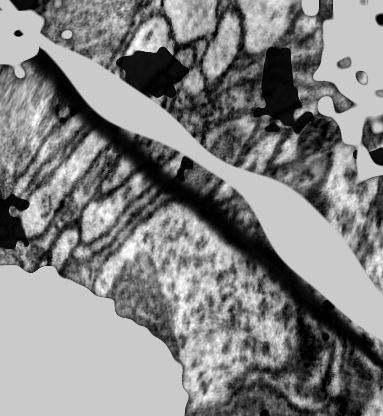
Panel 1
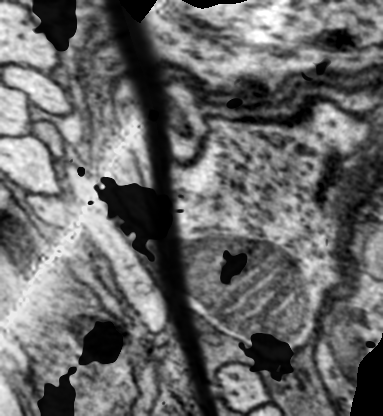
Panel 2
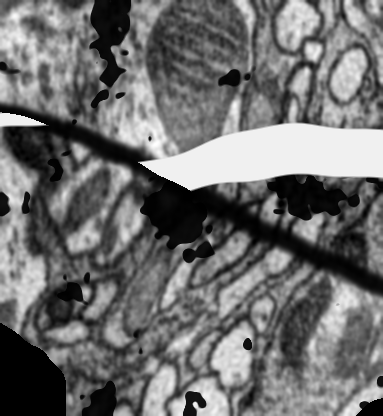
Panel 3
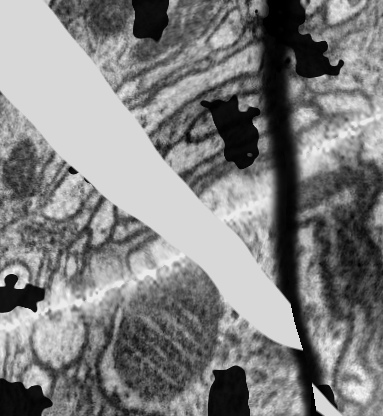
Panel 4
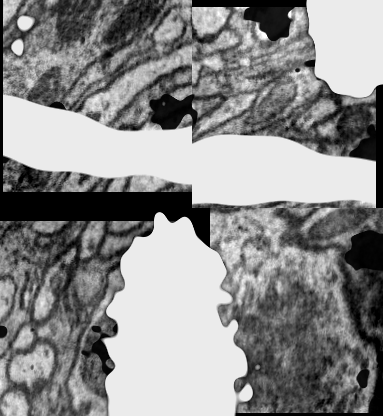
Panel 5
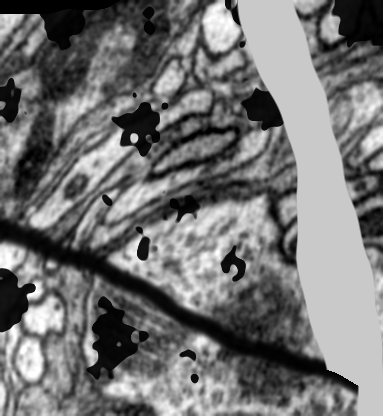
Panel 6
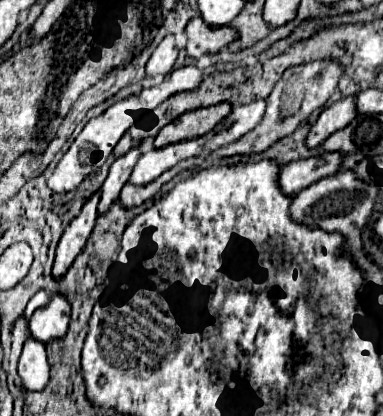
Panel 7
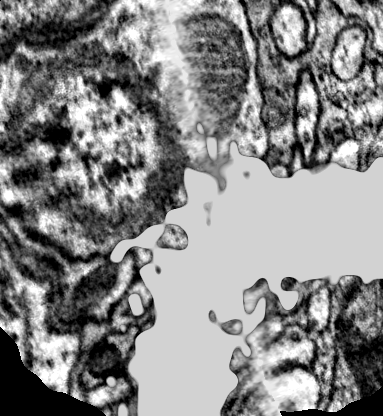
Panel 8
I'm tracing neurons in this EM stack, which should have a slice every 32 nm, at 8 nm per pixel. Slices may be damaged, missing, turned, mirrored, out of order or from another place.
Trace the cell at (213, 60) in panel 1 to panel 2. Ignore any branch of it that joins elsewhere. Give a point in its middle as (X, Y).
(44, 91)

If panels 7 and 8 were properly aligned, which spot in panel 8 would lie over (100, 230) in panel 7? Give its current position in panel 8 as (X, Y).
(287, 125)

